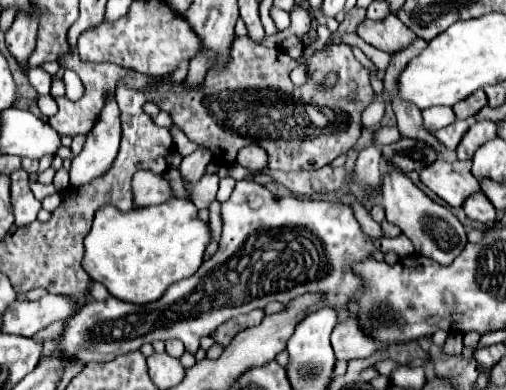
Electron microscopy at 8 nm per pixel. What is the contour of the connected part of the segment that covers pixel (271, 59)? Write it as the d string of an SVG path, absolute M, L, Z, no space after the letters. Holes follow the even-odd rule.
M243 36L235 40L231 54L233 62L229 62L229 70L225 70L225 74L213 74L213 78L207 74L205 82L195 90L183 90L183 86L177 86L177 90L171 90L171 94L159 104L161 110L171 114L173 124L181 128L189 140L213 152L213 160L219 166L233 166L237 152L253 142L267 150L271 170L315 170L331 164L361 136L361 112L373 100L373 90L369 84L369 70L353 56L351 46L325 46L311 58L301 56L297 62L289 58L283 48L277 50L267 46L253 46L253 42ZM297 64L303 64L307 70L307 82L303 86L295 86L289 78ZM327 74L337 76L333 88L325 86Z

